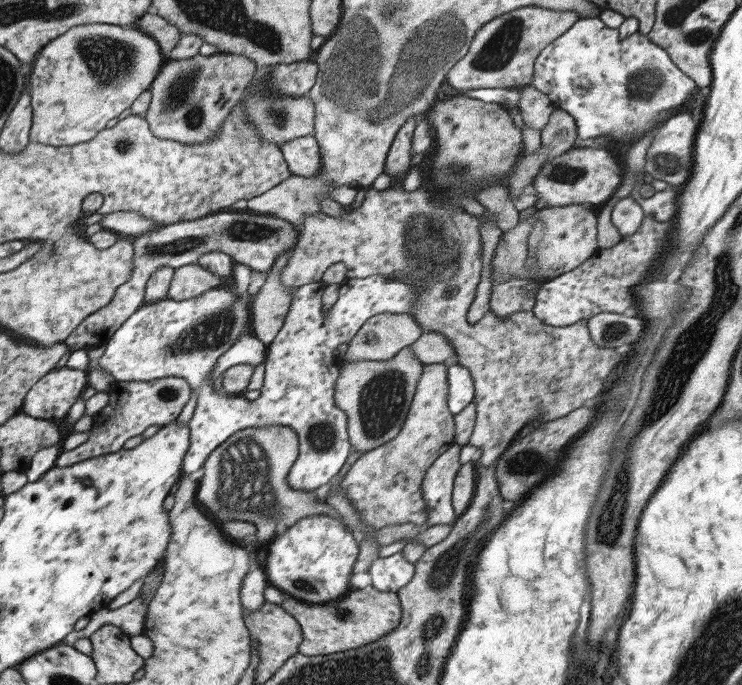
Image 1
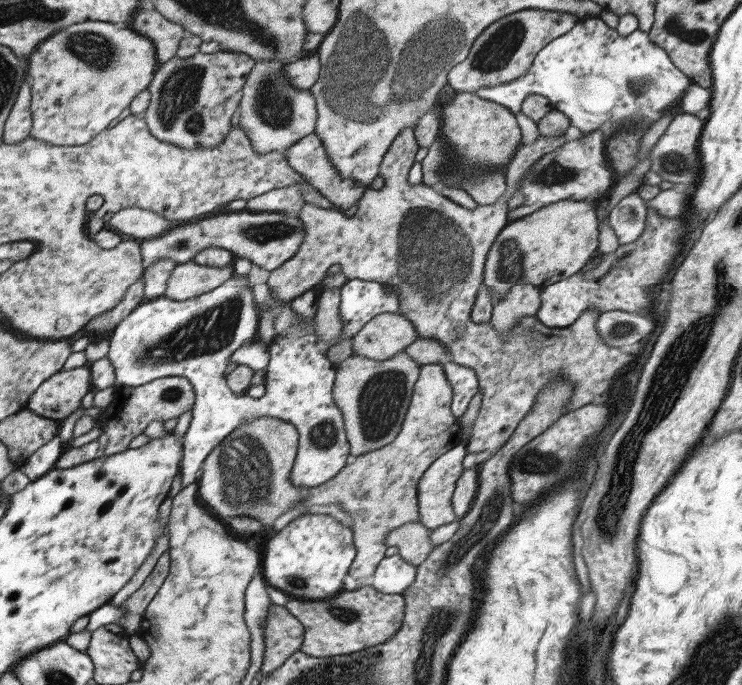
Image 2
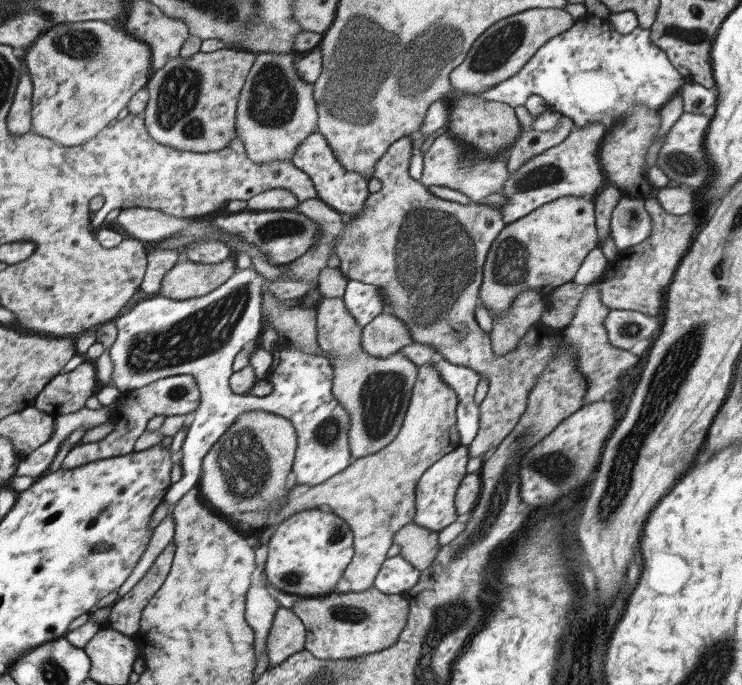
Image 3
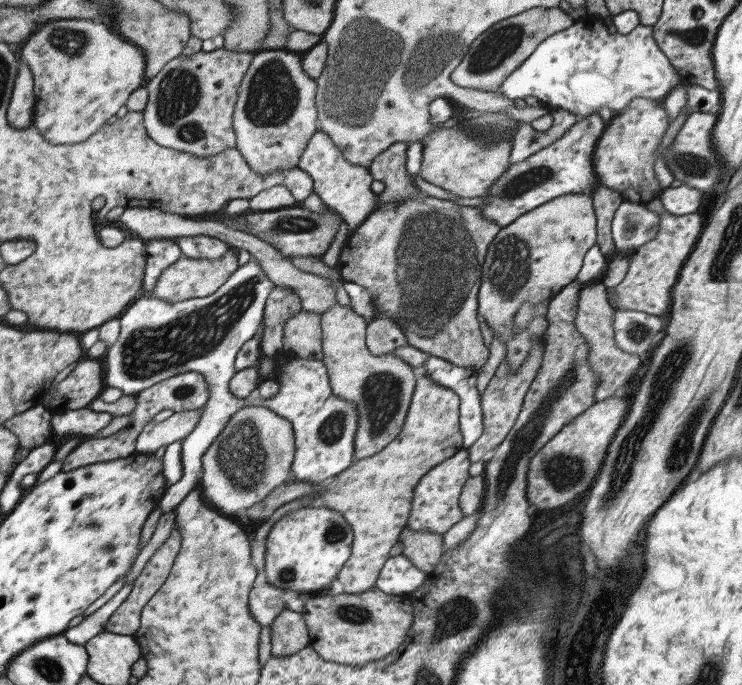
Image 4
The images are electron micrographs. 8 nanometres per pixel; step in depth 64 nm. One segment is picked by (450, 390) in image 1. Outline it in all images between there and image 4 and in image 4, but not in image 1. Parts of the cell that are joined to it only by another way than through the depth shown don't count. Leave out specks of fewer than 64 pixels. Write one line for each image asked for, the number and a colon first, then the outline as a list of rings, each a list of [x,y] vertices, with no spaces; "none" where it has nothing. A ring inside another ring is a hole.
2: [[[449,360],[441,364],[443,372],[447,376],[447,382],[453,388],[453,400],[451,400],[451,414],[461,420],[467,406],[471,404],[473,396],[479,392],[479,382],[477,376],[471,368],[463,368],[457,364],[451,364]]]
3: [[[439,360],[431,364],[441,380],[455,392],[457,404],[459,404],[459,444],[469,446],[479,430],[479,406],[473,402],[477,384],[479,384],[479,374],[471,368],[465,366],[455,366],[445,360]]]
4: [[[429,356],[427,362],[417,372],[421,376],[429,376],[435,384],[449,388],[457,394],[461,408],[459,432],[463,434],[463,450],[471,448],[483,432],[483,412],[481,412],[481,398],[477,392],[477,372],[471,368],[459,368],[447,364],[447,360],[439,360],[433,356]]]

